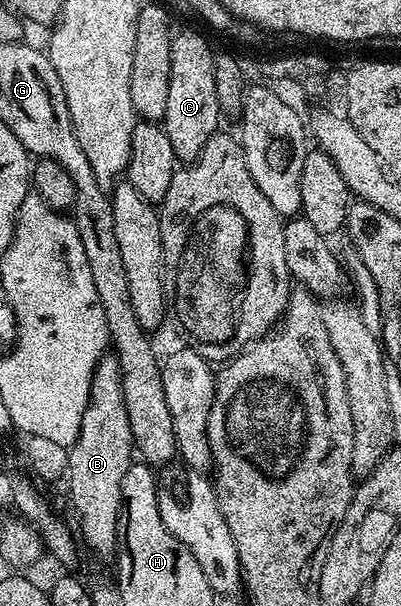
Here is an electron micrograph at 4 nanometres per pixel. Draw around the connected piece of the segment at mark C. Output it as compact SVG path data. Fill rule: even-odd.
M177 32L171 42L171 78L167 90L167 110L163 127L177 160L192 162L207 146L212 136L218 135L217 123L223 120L215 92L215 49L197 32Z

